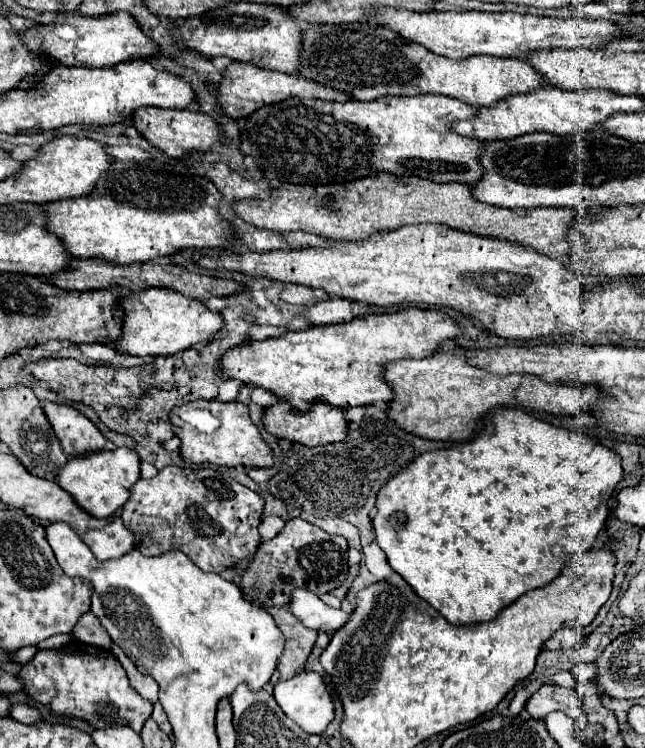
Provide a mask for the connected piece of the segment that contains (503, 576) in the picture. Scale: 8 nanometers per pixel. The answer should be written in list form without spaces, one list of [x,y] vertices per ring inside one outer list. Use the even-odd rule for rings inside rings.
[[[498,407],[486,415],[486,427],[476,439],[460,443],[450,449],[438,449],[432,453],[424,453],[424,457],[418,457],[408,467],[408,471],[398,473],[394,477],[394,481],[384,485],[384,489],[380,489],[378,499],[376,499],[378,513],[372,519],[372,523],[374,523],[374,531],[376,531],[376,541],[382,547],[382,551],[386,553],[390,567],[414,589],[414,593],[418,597],[422,597],[428,605],[432,605],[436,611],[440,611],[448,623],[458,625],[458,621],[460,621],[462,625],[474,625],[474,623],[482,623],[482,621],[492,621],[504,607],[514,603],[524,593],[544,587],[552,579],[556,579],[562,565],[566,563],[566,559],[570,559],[572,555],[590,551],[594,547],[600,531],[606,525],[606,519],[608,519],[606,505],[620,481],[622,481],[622,465],[620,465],[620,455],[616,451],[604,447],[602,443],[598,443],[592,437],[584,437],[584,435],[578,435],[576,431],[568,431],[564,427],[556,427],[538,417],[532,417],[522,409]],[[556,545],[562,549],[562,557],[556,557],[552,553],[552,549]]]

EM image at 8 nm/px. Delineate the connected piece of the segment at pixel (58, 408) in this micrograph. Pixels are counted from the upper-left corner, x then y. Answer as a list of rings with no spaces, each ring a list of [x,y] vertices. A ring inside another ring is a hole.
[[[46,401],[44,413],[46,413],[56,437],[60,439],[66,455],[84,455],[84,453],[104,449],[104,445],[106,445],[104,435],[78,409],[62,405],[62,403]]]

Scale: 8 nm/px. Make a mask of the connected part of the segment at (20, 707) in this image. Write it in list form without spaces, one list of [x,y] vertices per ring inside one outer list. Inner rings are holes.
[[[18,703],[18,705],[14,705],[10,717],[16,719],[16,721],[20,721],[20,723],[26,723],[26,725],[34,725],[34,723],[42,721],[42,713],[40,713],[36,707],[28,705],[28,703]]]

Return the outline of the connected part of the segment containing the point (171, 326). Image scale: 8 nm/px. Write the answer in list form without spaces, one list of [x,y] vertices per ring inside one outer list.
[[[148,289],[140,293],[124,293],[120,299],[126,311],[124,337],[116,343],[120,351],[130,355],[174,355],[196,345],[210,343],[222,329],[224,317],[218,311],[208,309],[202,301],[186,297],[172,289]]]

